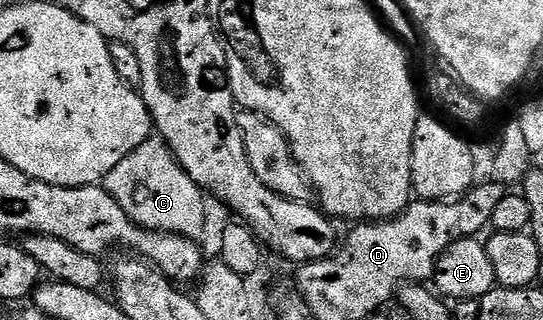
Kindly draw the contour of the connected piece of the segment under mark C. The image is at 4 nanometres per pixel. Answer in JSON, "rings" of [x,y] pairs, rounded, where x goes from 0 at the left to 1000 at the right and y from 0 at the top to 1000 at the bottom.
{"rings":[[[297,431],[267,438],[221,519],[195,547],[192,584],[217,641],[260,713],[280,725],[315,725],[352,744],[370,741],[379,713],[379,625],[370,588],[331,519],[311,456]]]}

